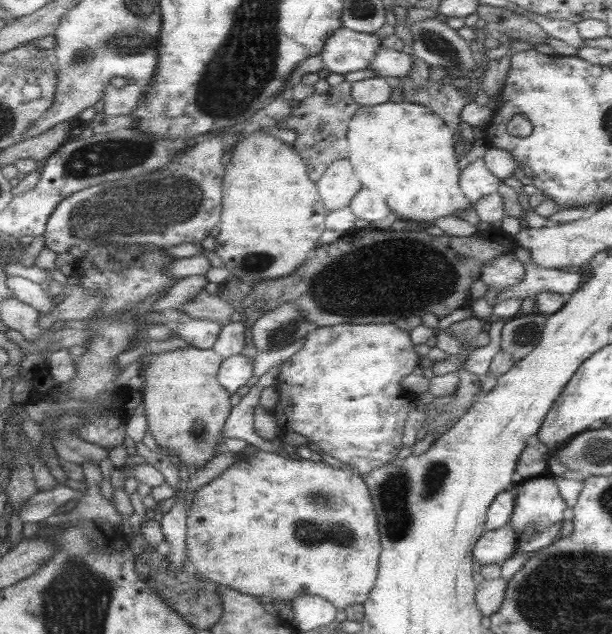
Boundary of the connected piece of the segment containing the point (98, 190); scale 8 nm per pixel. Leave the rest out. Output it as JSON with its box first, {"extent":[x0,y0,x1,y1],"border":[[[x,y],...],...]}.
{"extent":[44,133,236,253],"border":[[[229,133],[220,136],[199,136],[196,144],[186,147],[183,153],[176,155],[169,166],[141,176],[124,178],[113,182],[102,182],[69,194],[53,209],[47,218],[44,232],[44,248],[53,253],[63,253],[68,247],[75,245],[86,249],[95,244],[139,244],[168,248],[180,243],[199,243],[209,235],[220,218],[222,198],[221,177],[224,173],[221,165],[221,155],[231,150],[236,143],[236,134]]]}

